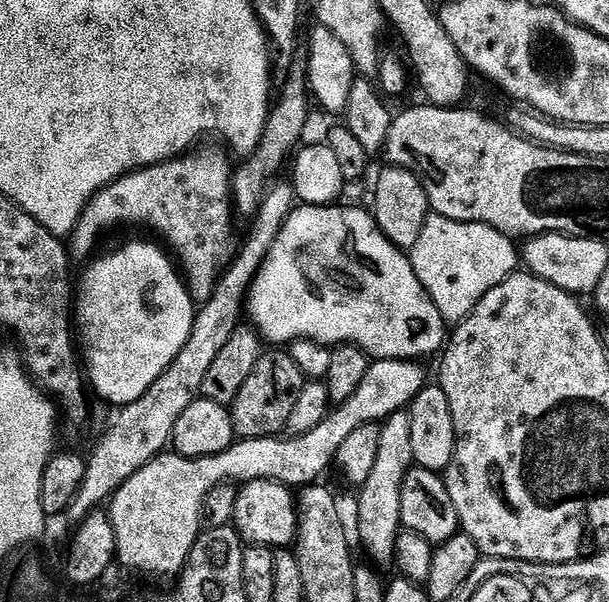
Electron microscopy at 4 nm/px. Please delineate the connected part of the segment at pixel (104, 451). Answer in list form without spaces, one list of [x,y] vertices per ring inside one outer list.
[[[150,387],[140,399],[123,406],[104,437],[97,443],[86,463],[84,481],[69,508],[67,518],[80,523],[94,509],[103,506],[128,478],[144,467],[152,458],[165,452],[173,440],[176,422],[183,414],[170,411],[170,397],[154,397]]]

